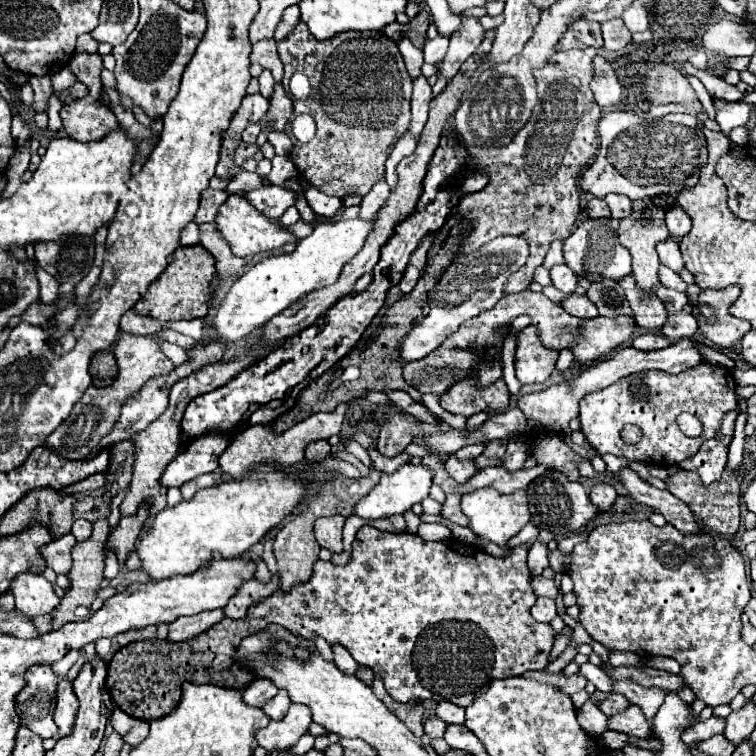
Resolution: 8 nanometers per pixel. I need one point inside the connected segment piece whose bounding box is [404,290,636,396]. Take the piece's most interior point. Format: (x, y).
(475, 350)

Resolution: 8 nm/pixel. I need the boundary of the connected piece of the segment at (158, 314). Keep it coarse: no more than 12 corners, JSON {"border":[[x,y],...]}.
{"border":[[178,248],[132,308],[160,322],[208,312],[214,258]]}

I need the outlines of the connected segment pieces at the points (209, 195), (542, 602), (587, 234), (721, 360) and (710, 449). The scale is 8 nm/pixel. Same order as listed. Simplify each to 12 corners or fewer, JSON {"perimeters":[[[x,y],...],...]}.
{"perimeters":[[[224,190],[202,192],[196,224],[214,222],[220,206],[228,198]],[[538,598],[532,606],[536,622],[552,622],[556,604],[550,598]],[[588,218],[564,240],[576,276],[620,280],[628,250],[610,218]],[[697,343],[706,361],[732,369],[735,361],[724,352]],[[739,406],[726,413],[716,442],[680,464],[704,486],[720,480]]]}

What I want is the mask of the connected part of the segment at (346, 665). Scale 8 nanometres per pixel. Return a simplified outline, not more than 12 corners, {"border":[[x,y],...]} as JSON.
{"border":[[336,644],[334,664],[344,674],[354,674],[358,664],[344,646]]}

